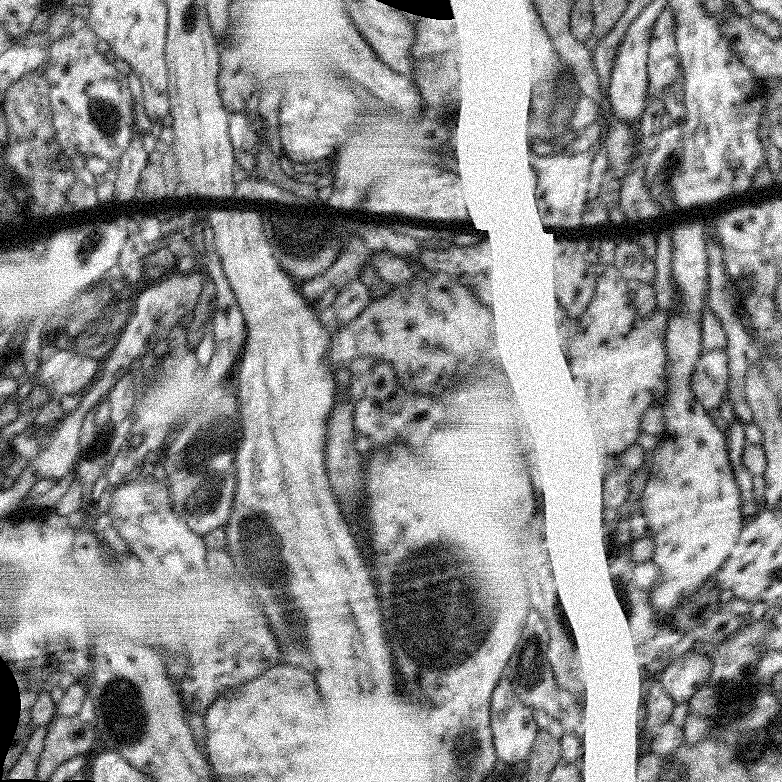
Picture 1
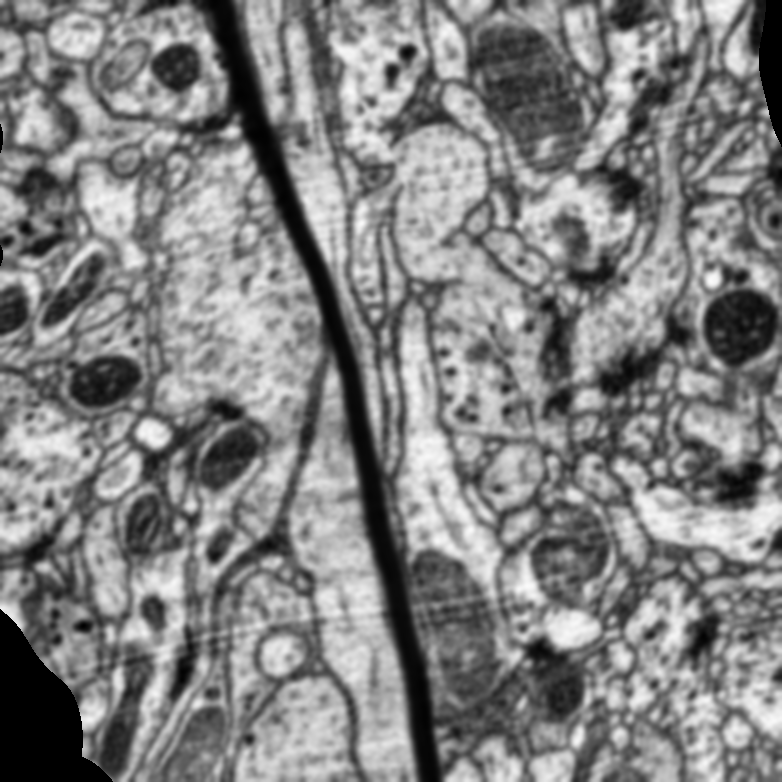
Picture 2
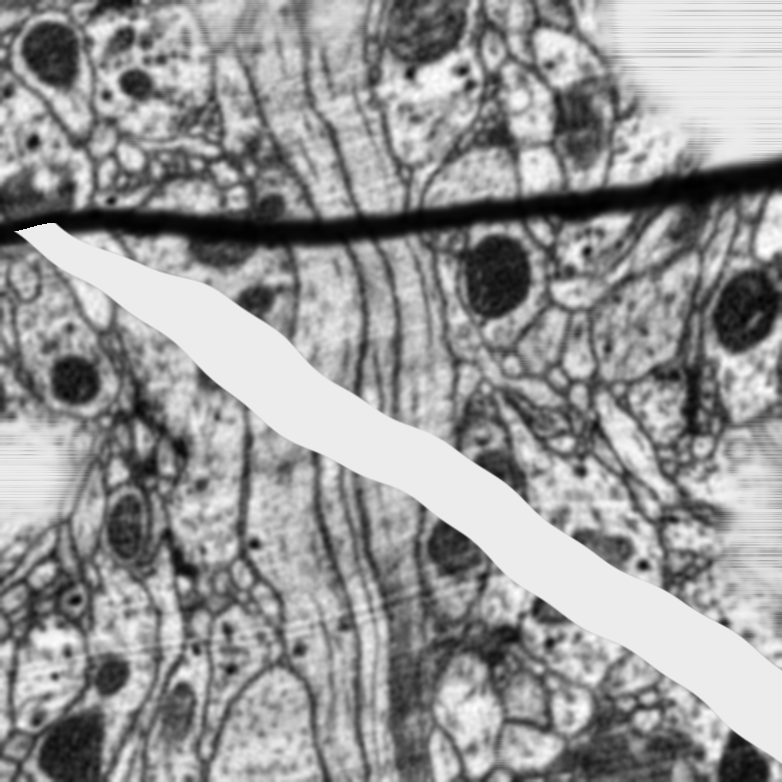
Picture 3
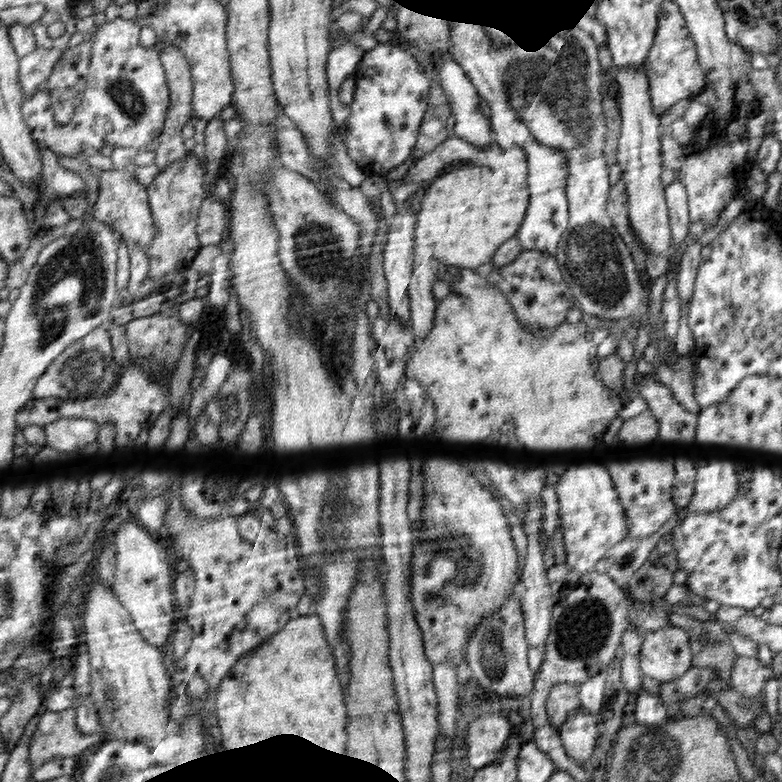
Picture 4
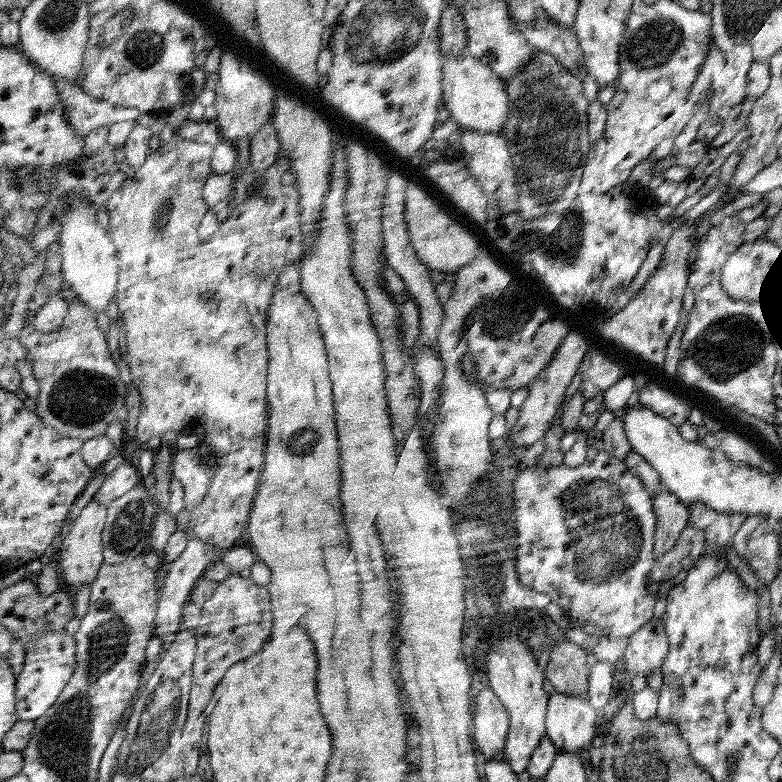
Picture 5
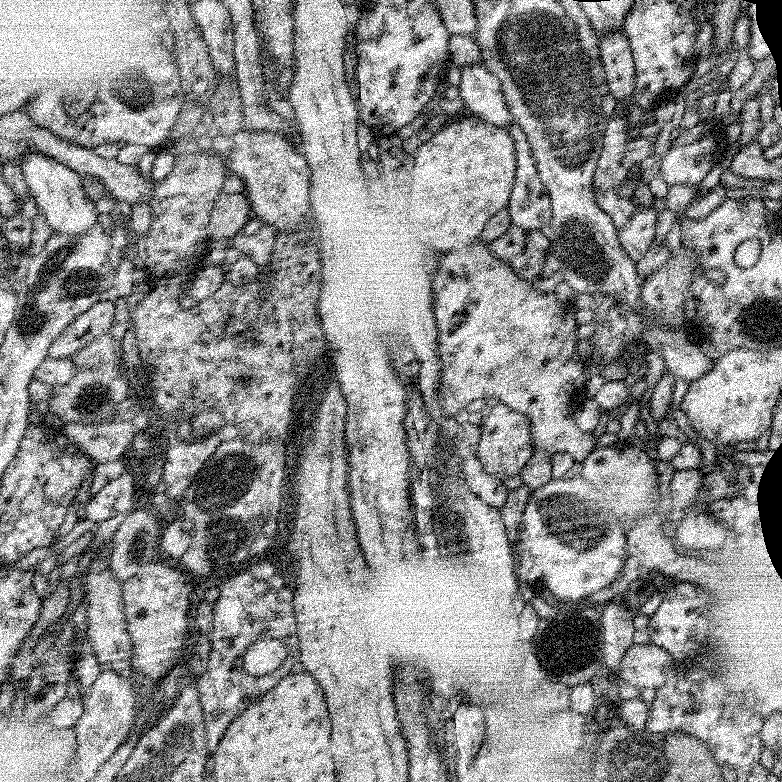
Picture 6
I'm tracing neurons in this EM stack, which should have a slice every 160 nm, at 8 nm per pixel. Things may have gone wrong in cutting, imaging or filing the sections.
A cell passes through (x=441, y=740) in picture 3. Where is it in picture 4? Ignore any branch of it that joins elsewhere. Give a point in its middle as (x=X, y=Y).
(x=487, y=737)

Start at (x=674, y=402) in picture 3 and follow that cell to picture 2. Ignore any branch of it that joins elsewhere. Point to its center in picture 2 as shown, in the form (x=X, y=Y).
(x=638, y=437)

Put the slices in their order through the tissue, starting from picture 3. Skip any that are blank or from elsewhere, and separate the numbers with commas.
3, 5, 2, 6, 4, 1

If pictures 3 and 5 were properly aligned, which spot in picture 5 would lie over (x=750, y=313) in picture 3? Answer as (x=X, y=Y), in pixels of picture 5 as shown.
(x=728, y=346)

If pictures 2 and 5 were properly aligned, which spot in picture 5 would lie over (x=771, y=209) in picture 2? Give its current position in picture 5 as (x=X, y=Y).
(x=780, y=231)

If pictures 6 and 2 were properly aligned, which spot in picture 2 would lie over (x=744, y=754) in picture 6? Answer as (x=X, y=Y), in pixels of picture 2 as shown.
(x=706, y=742)

